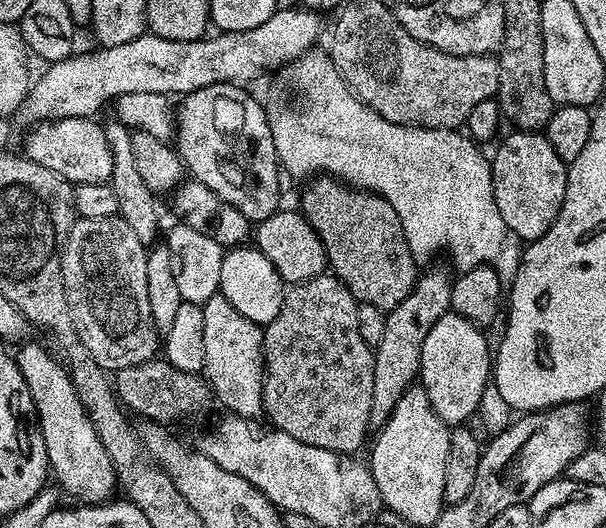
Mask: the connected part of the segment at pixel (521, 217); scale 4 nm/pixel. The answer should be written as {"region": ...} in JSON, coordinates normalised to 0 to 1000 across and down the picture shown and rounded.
{"region":[[[845,246],[828,265],[817,275],[818,290],[809,295],[815,383],[822,383],[822,405],[828,405],[835,428],[860,456],[876,458],[894,451],[921,413],[937,350],[937,313],[921,299],[896,248]]]}

